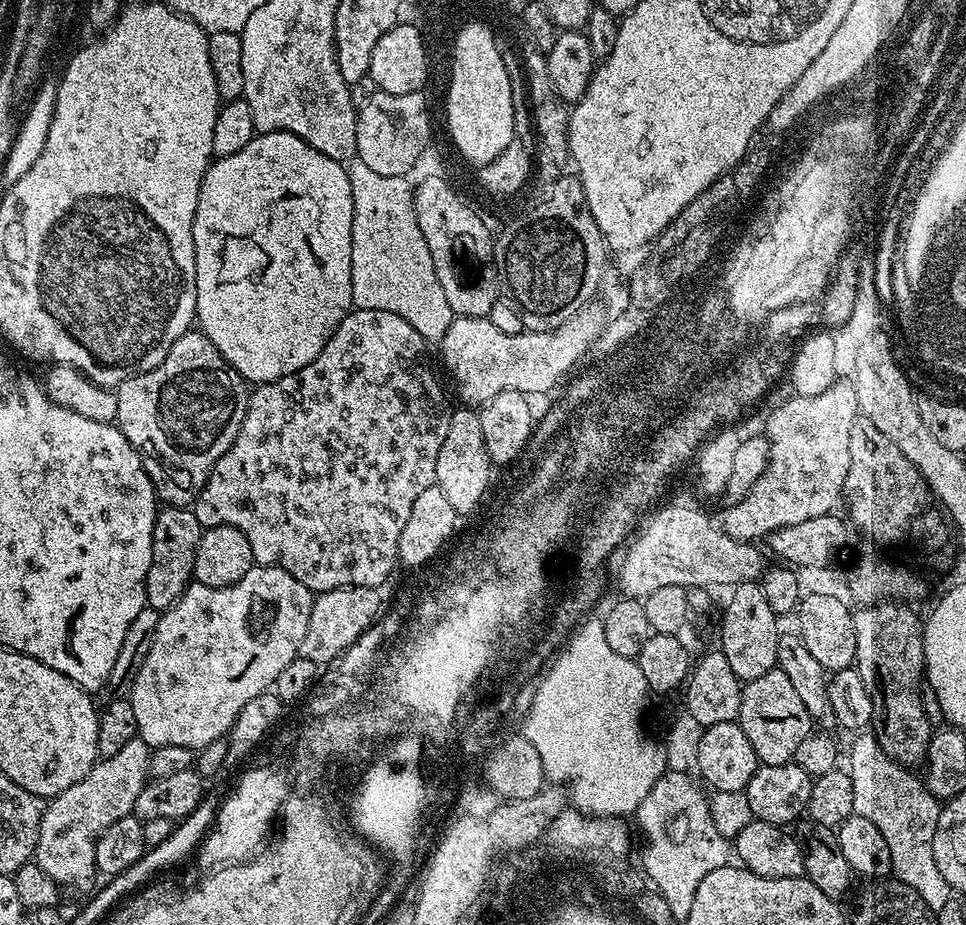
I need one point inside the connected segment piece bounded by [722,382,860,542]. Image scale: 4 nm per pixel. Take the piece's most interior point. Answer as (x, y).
(809, 437)

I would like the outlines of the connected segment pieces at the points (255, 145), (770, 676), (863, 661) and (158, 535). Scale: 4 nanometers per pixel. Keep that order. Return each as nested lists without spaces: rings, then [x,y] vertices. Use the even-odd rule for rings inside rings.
[[[266,132],[253,136],[242,150],[229,156],[213,159],[202,178],[198,194],[198,210],[194,214],[194,254],[196,255],[196,320],[199,331],[214,342],[222,358],[238,374],[253,385],[268,384],[283,376],[302,370],[326,346],[326,342],[338,330],[342,318],[353,307],[352,302],[352,223],[354,222],[354,202],[350,190],[347,167],[341,161],[322,154],[314,146],[307,144],[289,132]]]
[[[775,667],[762,674],[762,678],[747,681],[743,690],[738,723],[746,738],[750,738],[750,746],[754,746],[757,761],[770,766],[793,763],[798,746],[802,746],[802,741],[814,730],[814,721],[798,699],[790,678],[786,678],[781,668]]]
[[[881,600],[874,604],[865,604],[857,607],[852,613],[852,617],[854,618],[854,642],[858,642],[856,663],[854,666],[858,670],[858,674],[862,674],[862,682],[866,682],[866,691],[870,694],[870,702],[872,703],[872,723],[870,725],[870,731],[876,736],[878,746],[881,747],[889,758],[903,766],[913,766],[912,764],[916,763],[919,765],[921,761],[927,757],[928,743],[932,740],[934,731],[934,725],[928,721],[928,715],[930,715],[929,709],[922,706],[922,698],[920,697],[922,681],[926,676],[924,671],[924,626],[922,623],[922,616],[919,616],[919,614],[912,608],[915,607],[909,606],[904,602]]]
[[[164,506],[156,513],[152,535],[150,570],[146,574],[146,604],[149,608],[163,610],[170,607],[193,583],[194,558],[198,554],[201,534],[200,523],[191,507]]]

